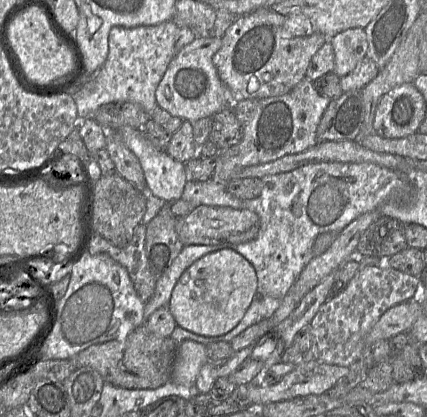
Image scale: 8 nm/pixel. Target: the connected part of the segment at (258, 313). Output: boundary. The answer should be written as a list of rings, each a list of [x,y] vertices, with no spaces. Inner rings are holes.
[[[257,296],[240,323],[227,334],[217,337],[218,341],[230,341],[249,327],[272,317],[281,305],[281,299],[270,296]]]

